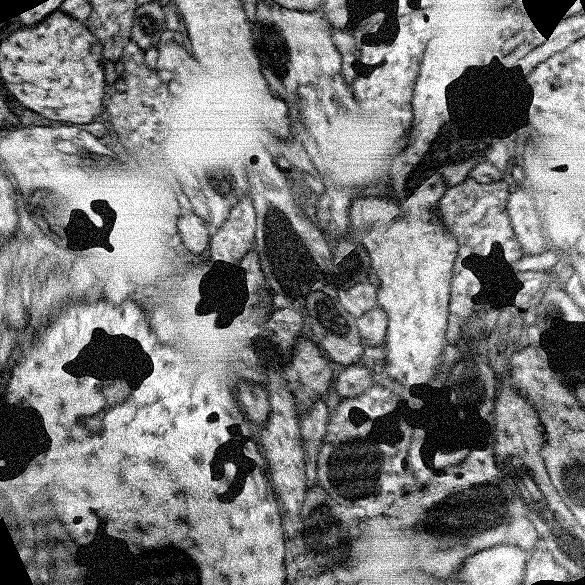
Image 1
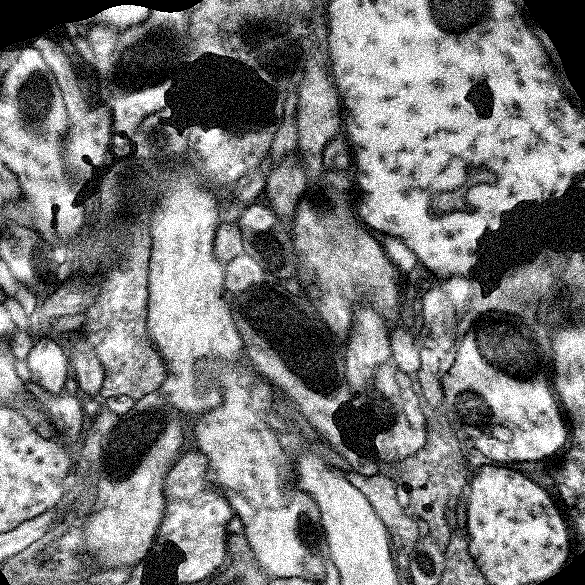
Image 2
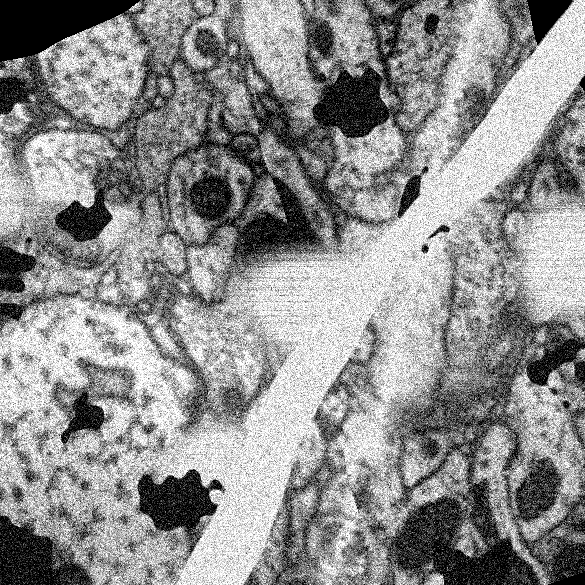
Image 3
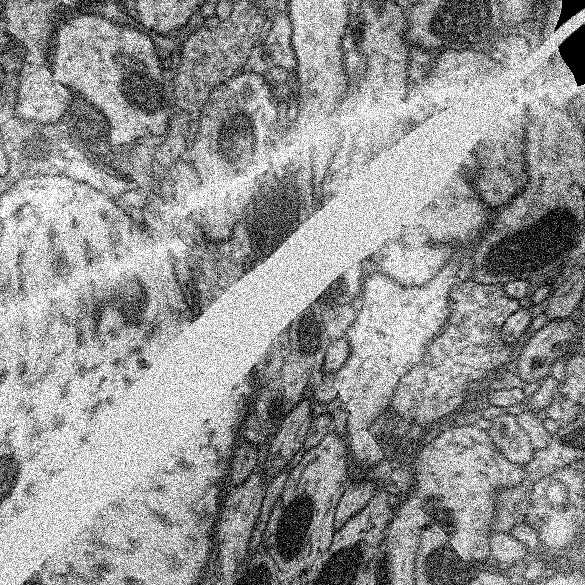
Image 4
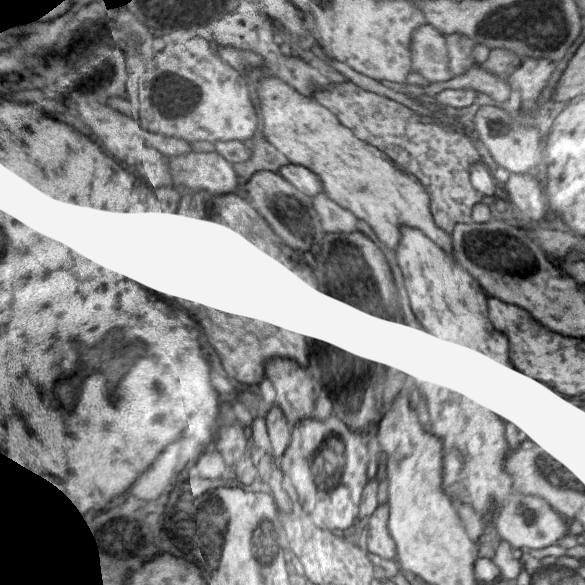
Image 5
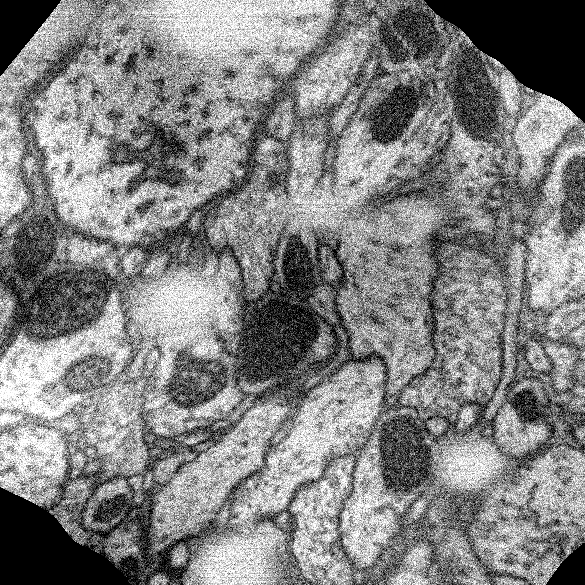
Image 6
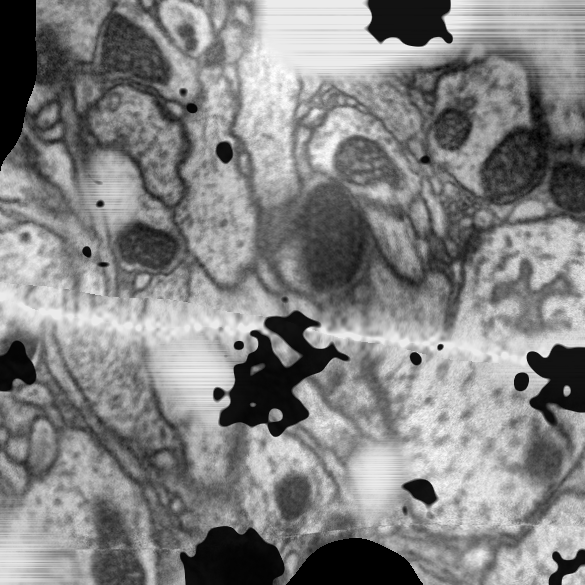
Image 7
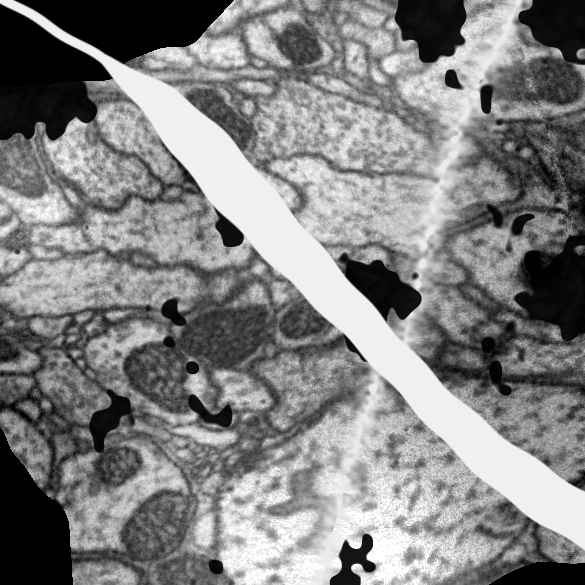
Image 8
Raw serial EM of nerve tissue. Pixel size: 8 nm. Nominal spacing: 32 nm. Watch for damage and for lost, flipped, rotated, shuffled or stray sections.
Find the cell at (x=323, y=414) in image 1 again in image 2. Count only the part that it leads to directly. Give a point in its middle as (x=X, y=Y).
(x=284, y=142)

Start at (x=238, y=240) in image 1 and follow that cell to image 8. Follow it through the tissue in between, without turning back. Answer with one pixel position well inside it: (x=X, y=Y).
(x=240, y=392)

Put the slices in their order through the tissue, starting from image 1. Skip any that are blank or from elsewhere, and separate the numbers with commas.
1, 2, 3, 4, 5, 6, 7, 8

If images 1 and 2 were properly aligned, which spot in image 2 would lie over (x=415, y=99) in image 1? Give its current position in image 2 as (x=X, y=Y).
(x=158, y=504)

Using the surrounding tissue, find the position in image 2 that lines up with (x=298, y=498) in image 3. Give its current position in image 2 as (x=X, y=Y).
(x=290, y=141)

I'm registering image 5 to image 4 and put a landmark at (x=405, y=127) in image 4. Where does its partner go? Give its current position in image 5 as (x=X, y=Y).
(x=489, y=334)

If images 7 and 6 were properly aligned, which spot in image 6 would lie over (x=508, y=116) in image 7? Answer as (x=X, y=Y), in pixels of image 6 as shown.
(x=28, y=356)

